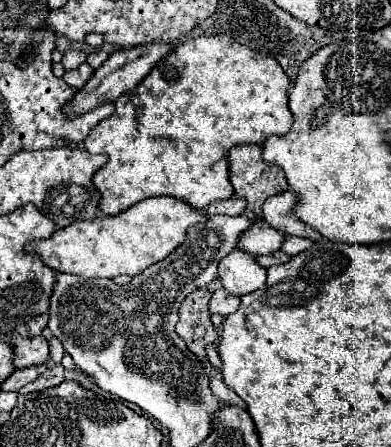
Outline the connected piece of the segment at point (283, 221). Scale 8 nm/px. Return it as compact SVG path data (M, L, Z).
M292 190L276 194L276 196L270 196L264 202L264 208L262 208L264 220L272 228L276 228L278 232L282 232L286 236L304 236L304 238L310 238L310 240L320 240L322 236L314 228L302 224L298 220L298 216L292 212L294 202L296 202L296 196L294 196Z

